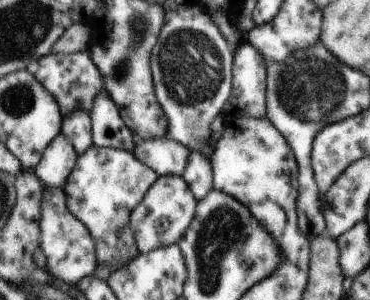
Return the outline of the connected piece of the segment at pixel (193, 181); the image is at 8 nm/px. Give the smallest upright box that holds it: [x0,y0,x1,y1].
[182,150,214,202]

